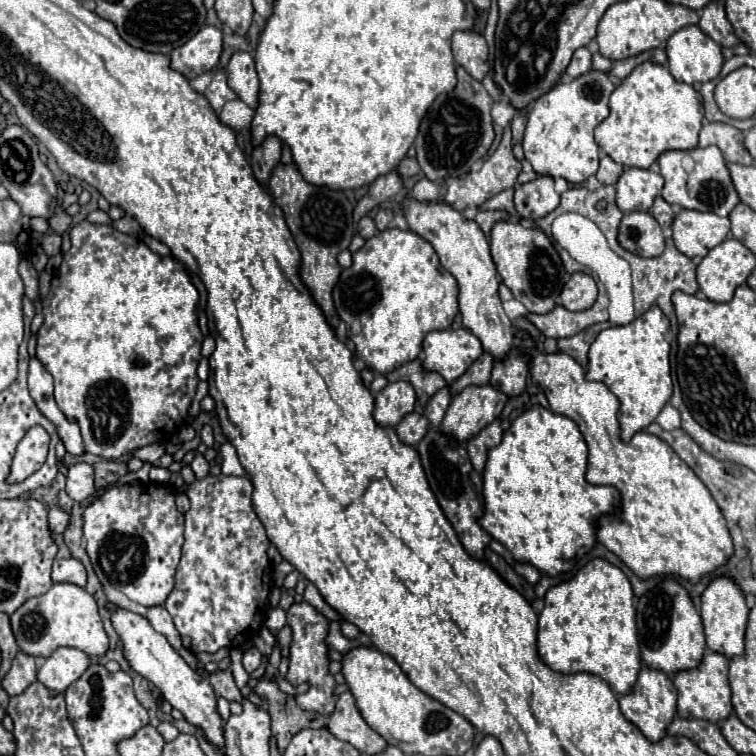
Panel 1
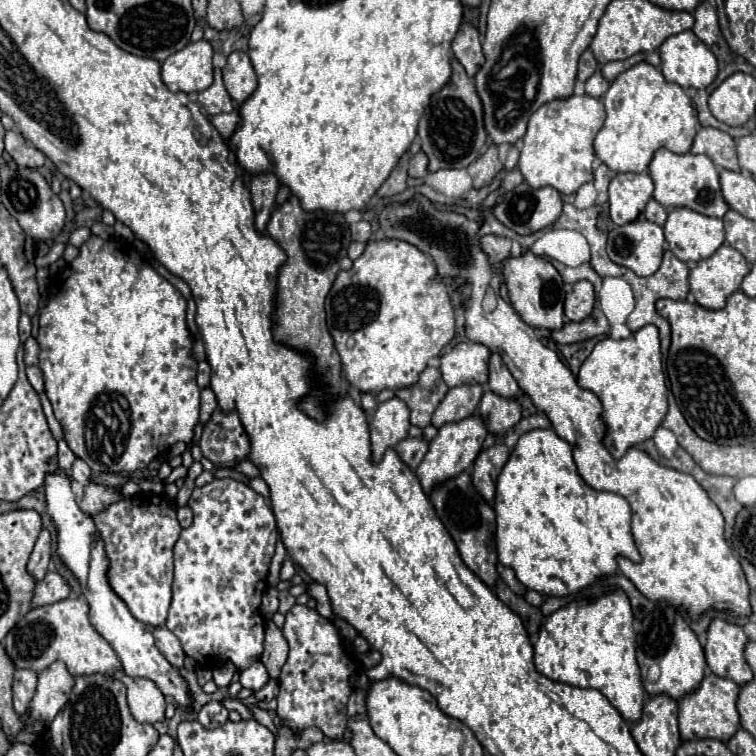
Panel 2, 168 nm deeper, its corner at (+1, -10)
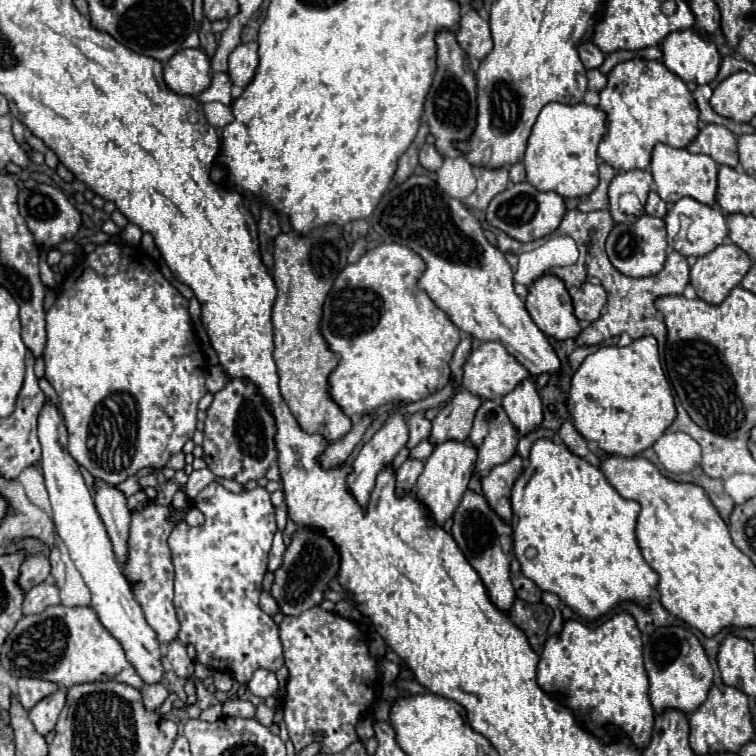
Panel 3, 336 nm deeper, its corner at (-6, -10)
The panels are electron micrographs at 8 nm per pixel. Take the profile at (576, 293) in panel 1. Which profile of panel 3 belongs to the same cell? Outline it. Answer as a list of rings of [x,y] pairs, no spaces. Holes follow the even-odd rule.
[[[583,283],[577,293],[573,295],[573,309],[579,321],[597,321],[601,315],[601,309],[607,303],[607,293],[601,285],[595,283]]]

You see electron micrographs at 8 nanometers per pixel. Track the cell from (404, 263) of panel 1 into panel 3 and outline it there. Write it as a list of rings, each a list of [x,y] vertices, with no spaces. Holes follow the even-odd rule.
[[[383,243],[367,251],[357,263],[347,265],[335,279],[329,297],[323,303],[321,335],[329,349],[339,357],[337,367],[329,375],[329,395],[347,417],[375,415],[381,405],[415,403],[433,395],[449,383],[449,363],[459,345],[461,331],[447,319],[425,291],[415,287],[415,279],[423,275],[423,259],[405,245]]]

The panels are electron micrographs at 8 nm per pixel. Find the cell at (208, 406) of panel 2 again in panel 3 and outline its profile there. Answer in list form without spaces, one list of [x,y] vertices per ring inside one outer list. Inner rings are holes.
[[[213,365],[213,367],[209,369],[209,375],[207,375],[207,389],[209,389],[211,393],[217,393],[219,389],[223,389],[225,383],[227,383],[227,375],[223,373],[221,365]]]

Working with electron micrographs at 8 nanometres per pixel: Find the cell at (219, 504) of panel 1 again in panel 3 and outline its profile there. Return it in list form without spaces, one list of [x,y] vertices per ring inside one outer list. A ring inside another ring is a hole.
[[[211,483],[193,499],[193,505],[205,515],[205,523],[201,527],[189,527],[185,521],[181,521],[167,539],[175,567],[173,607],[181,623],[179,641],[185,645],[195,645],[197,661],[213,671],[227,671],[235,681],[245,685],[257,669],[277,671],[283,665],[283,649],[279,643],[277,625],[259,609],[261,581],[267,573],[267,557],[273,533],[277,531],[273,503],[265,487],[255,487],[253,491],[235,495],[223,489],[219,483]]]

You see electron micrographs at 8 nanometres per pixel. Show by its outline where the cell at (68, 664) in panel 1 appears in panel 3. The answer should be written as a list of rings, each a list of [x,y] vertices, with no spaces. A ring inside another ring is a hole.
[[[59,689],[57,693],[41,699],[41,701],[29,711],[29,719],[33,721],[35,729],[37,729],[41,735],[47,735],[49,731],[55,729],[55,723],[57,723],[57,717],[59,717],[63,705],[65,705],[65,691]]]

